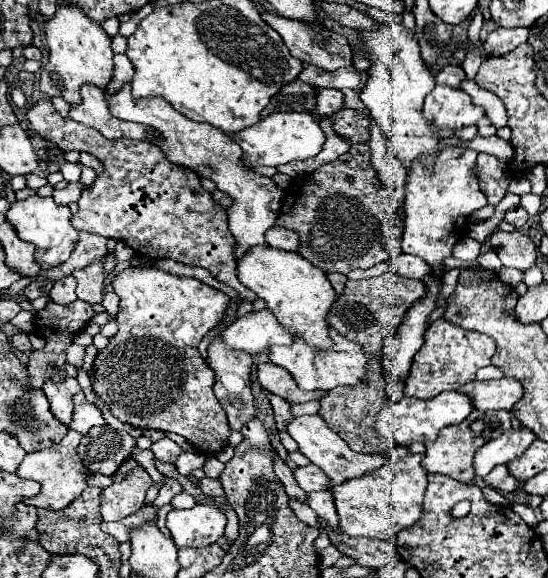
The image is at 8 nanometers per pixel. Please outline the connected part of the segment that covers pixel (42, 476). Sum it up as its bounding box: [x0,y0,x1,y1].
[17,431,93,511]

